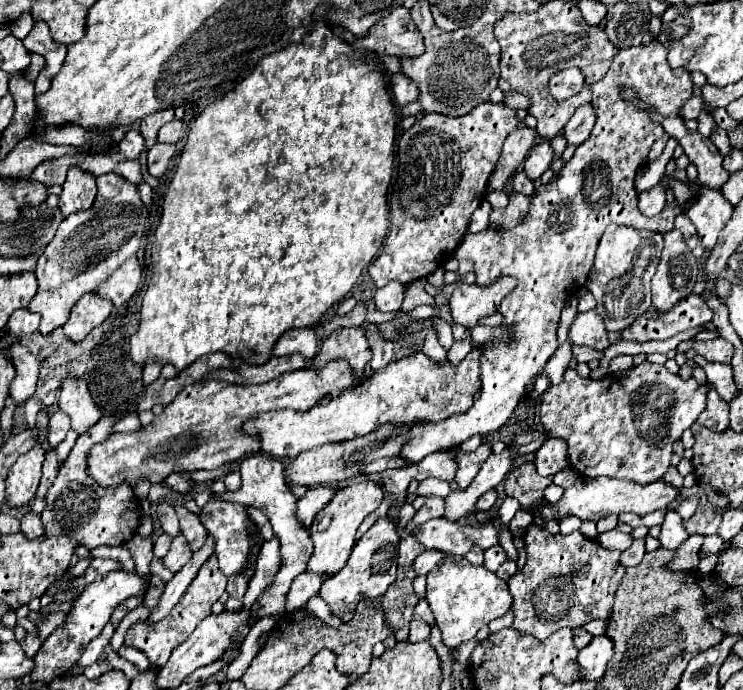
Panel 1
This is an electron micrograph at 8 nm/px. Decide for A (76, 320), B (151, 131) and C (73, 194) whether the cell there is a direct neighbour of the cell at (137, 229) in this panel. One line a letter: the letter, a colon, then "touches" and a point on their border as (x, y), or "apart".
A: touches (75, 303)
B: apart
C: touches (91, 204)

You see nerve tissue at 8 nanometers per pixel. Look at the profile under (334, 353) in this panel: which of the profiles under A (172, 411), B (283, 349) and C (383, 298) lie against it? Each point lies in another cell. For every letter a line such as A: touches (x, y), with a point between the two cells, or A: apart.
A: touches (338, 359)
B: touches (317, 352)
C: apart

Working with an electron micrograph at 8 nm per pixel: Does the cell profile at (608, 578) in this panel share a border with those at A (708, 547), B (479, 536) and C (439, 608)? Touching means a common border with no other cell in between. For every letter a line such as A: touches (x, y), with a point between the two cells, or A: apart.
A: apart
B: apart
C: touches (510, 594)

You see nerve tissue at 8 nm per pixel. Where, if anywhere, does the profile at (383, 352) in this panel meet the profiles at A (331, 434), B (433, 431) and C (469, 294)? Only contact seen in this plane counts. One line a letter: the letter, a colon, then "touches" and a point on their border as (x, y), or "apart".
A: touches (379, 368)
B: apart
C: apart

